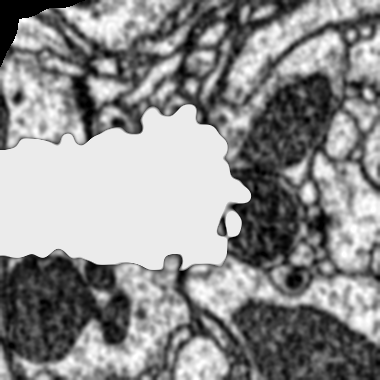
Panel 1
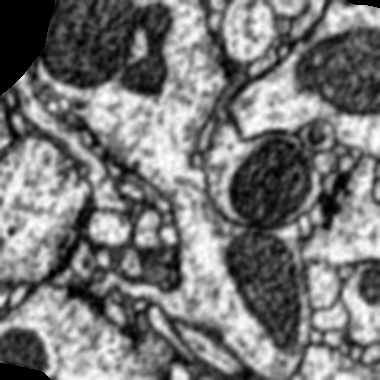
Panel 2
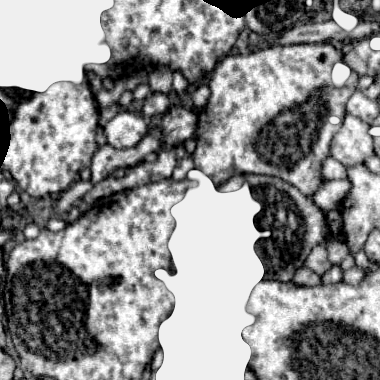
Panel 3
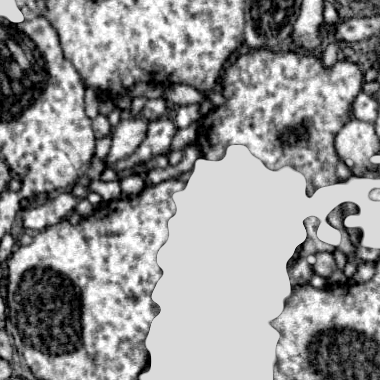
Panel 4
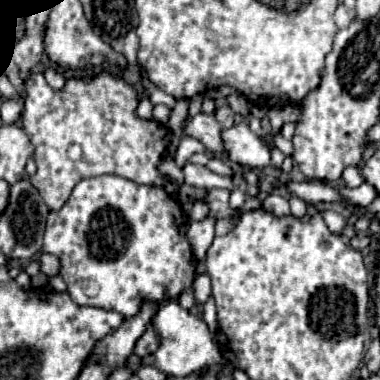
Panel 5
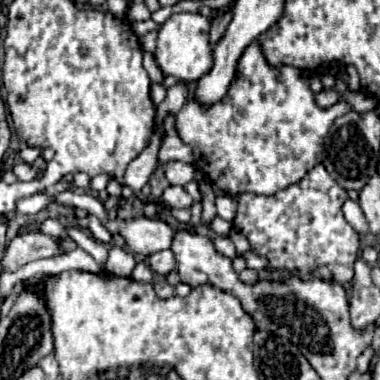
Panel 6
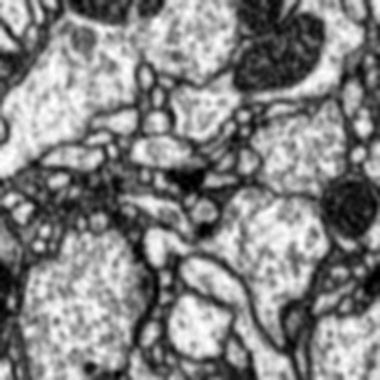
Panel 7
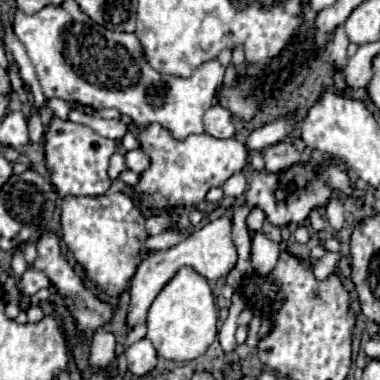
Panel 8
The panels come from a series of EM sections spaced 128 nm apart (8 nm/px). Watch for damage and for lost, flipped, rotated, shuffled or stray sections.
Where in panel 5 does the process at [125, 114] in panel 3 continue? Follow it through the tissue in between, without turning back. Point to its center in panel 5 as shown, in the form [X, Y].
[240, 146]

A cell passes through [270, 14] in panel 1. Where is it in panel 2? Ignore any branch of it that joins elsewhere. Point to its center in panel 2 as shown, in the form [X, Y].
[161, 323]

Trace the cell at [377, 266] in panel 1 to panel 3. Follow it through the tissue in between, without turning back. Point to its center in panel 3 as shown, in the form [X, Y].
[377, 248]

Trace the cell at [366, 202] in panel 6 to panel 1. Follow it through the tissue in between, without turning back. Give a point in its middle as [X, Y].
[344, 136]

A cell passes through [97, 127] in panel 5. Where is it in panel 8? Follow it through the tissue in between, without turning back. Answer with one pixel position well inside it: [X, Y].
[77, 159]

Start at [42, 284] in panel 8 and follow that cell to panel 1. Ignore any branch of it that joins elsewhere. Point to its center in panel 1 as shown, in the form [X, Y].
[303, 257]

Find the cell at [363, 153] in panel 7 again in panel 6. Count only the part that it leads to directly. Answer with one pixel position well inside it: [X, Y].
[354, 213]

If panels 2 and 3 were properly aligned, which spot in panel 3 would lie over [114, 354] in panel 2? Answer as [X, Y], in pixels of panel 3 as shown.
[168, 11]

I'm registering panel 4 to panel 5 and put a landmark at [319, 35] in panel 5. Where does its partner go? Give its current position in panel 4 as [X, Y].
[60, 35]

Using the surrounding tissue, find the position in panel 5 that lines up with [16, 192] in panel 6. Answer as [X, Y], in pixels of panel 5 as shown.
[362, 203]

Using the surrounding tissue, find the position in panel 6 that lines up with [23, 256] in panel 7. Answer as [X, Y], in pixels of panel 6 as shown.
[17, 139]

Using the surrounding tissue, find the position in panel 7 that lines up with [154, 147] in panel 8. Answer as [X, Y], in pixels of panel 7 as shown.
[225, 147]

